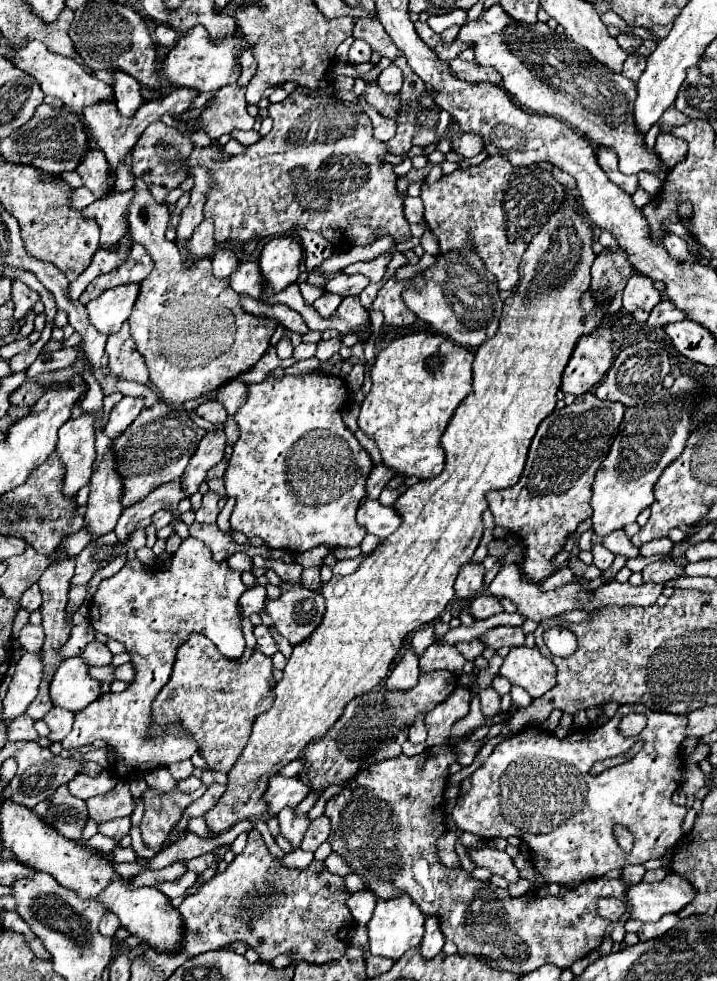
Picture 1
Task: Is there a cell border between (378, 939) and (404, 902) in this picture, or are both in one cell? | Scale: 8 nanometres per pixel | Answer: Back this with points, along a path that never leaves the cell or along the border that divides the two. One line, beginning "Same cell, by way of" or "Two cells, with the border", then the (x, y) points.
Same cell, by way of (395, 931)

